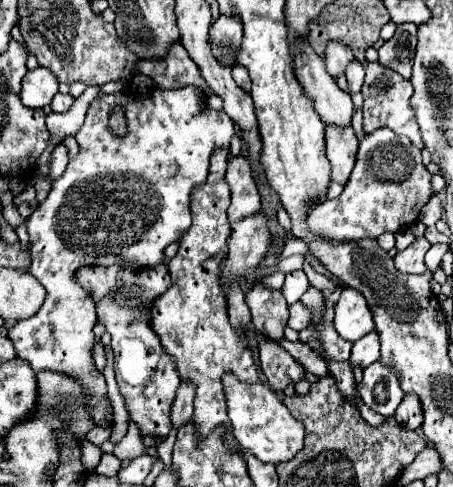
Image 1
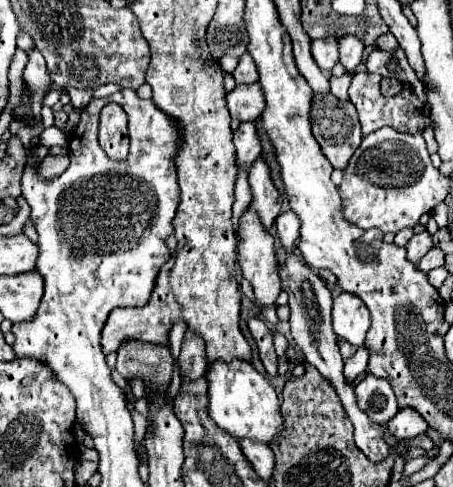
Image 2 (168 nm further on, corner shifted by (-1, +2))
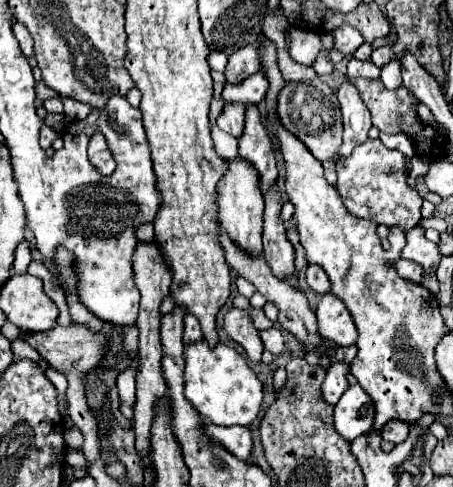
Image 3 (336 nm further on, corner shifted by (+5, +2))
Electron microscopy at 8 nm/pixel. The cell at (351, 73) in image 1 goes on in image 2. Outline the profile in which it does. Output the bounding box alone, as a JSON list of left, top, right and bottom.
[340,38,364,74]

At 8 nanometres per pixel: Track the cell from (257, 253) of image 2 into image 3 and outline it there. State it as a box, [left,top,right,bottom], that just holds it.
[218,158,264,254]

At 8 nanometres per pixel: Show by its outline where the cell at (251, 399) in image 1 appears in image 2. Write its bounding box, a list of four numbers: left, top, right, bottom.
[208,360,284,446]

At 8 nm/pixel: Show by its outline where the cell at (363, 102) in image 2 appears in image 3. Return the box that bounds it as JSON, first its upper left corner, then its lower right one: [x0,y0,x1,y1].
[338,80,372,158]

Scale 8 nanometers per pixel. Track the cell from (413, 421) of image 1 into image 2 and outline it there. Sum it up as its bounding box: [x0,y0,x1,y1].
[388,408,428,438]

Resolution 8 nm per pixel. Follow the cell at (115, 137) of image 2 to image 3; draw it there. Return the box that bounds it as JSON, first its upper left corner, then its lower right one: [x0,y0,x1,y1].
[88,134,116,176]

